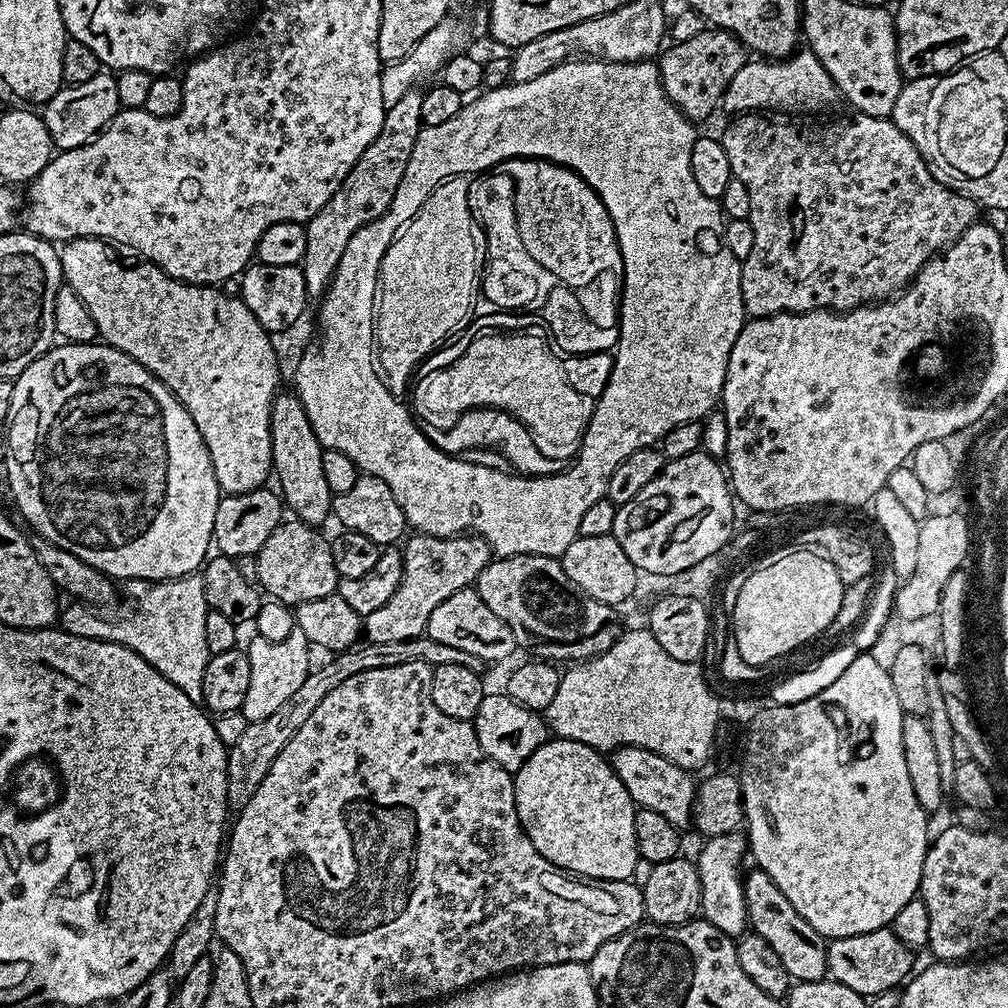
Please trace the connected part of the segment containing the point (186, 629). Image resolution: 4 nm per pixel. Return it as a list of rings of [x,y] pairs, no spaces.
[[[199,573],[189,576],[179,576],[173,580],[133,580],[127,585],[128,596],[132,599],[132,605],[121,616],[99,616],[95,607],[83,602],[72,602],[68,609],[61,611],[58,616],[58,624],[63,631],[90,638],[91,640],[108,640],[111,644],[121,644],[130,650],[134,650],[150,666],[158,670],[178,690],[188,693],[191,701],[202,702],[203,675],[210,658],[209,646],[206,644],[206,614],[209,606],[205,600],[205,586],[203,577]]]

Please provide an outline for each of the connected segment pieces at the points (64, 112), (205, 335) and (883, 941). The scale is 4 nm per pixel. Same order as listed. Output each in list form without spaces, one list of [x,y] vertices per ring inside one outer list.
[[[102,70],[86,82],[78,82],[61,87],[59,92],[43,105],[42,115],[46,130],[57,149],[77,148],[94,140],[99,132],[121,112],[118,98],[117,77],[111,71]]]
[[[78,238],[76,240],[67,241],[59,249],[60,254],[60,270],[62,280],[69,288],[73,288],[78,294],[78,298],[82,298],[82,302],[86,304],[90,310],[90,314],[94,314],[94,322],[99,339],[105,344],[110,344],[120,352],[125,352],[130,358],[134,358],[144,367],[150,374],[154,374],[163,384],[169,388],[174,394],[174,398],[180,403],[190,414],[190,418],[194,418],[194,426],[198,426],[198,432],[204,432],[204,436],[208,436],[208,444],[204,448],[212,448],[212,465],[214,466],[214,478],[218,482],[221,493],[233,496],[234,494],[242,494],[249,492],[255,488],[265,487],[269,483],[272,471],[272,403],[275,402],[278,393],[281,391],[280,385],[280,360],[276,357],[276,348],[272,345],[273,337],[258,322],[258,318],[254,318],[254,314],[250,314],[250,310],[245,306],[239,295],[232,294],[227,296],[226,293],[220,292],[219,287],[205,286],[202,284],[185,284],[182,280],[176,280],[173,276],[168,276],[162,269],[156,267],[155,264],[147,262],[136,262],[140,264],[132,264],[127,268],[122,261],[116,257],[117,249],[113,247],[107,240],[95,240],[94,238]]]
[[[891,927],[879,928],[866,934],[838,938],[828,944],[828,976],[842,986],[850,986],[858,995],[871,998],[884,991],[897,989],[913,975],[913,949],[896,937]]]

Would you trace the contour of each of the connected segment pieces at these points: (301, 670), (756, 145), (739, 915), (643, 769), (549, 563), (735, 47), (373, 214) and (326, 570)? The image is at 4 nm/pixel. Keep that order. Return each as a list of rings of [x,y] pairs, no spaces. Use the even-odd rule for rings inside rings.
[[[296,627],[292,630],[282,643],[266,642],[257,635],[251,639],[249,646],[246,646],[250,658],[250,685],[240,711],[249,723],[261,721],[267,715],[274,714],[279,706],[282,706],[282,703],[286,702],[299,686],[302,686],[302,682],[308,677],[312,668],[310,665],[312,645],[301,628]]]
[[[746,112],[736,114],[731,117],[732,120],[724,128],[724,133],[719,133],[718,139],[720,145],[726,150],[726,158],[730,158],[730,170],[733,177],[742,182],[742,186],[746,186],[746,190],[750,193],[750,214],[748,221],[750,226],[754,226],[754,246],[750,250],[750,254],[742,261],[740,265],[740,281],[742,282],[742,302],[744,303],[744,311],[749,317],[755,318],[758,316],[773,316],[779,312],[819,312],[821,310],[831,310],[833,312],[850,312],[854,308],[862,308],[870,304],[878,304],[886,300],[891,300],[893,296],[904,291],[916,275],[924,269],[925,264],[932,259],[933,256],[944,251],[948,245],[952,244],[969,226],[977,223],[978,205],[975,200],[964,196],[961,192],[955,192],[947,183],[943,184],[940,180],[935,180],[933,169],[930,167],[927,160],[917,144],[910,142],[910,138],[906,134],[902,134],[902,130],[898,130],[898,126],[893,124],[891,119],[882,116],[867,116],[865,112],[856,112],[852,116],[840,116],[837,120],[828,120],[825,124],[811,124],[811,119],[808,118],[780,118],[784,120],[771,120],[771,115],[761,114],[760,112]]]
[[[739,831],[734,832],[727,832],[726,834],[722,834],[721,836],[710,836],[707,837],[703,841],[704,845],[700,848],[700,857],[695,857],[694,863],[696,865],[696,870],[698,872],[698,878],[701,882],[701,900],[700,900],[700,909],[699,909],[699,915],[703,917],[703,919],[708,920],[710,922],[710,926],[718,926],[718,930],[722,930],[722,934],[726,934],[727,936],[733,937],[733,938],[739,938],[745,933],[749,931],[750,925],[748,923],[748,907],[746,906],[746,898],[744,897],[744,889],[746,887],[746,876],[745,873],[742,871],[740,873],[740,867],[744,864],[744,856],[746,860],[746,853],[749,851],[749,846],[747,839]]]
[[[617,748],[611,753],[612,768],[622,778],[622,786],[630,794],[632,803],[637,808],[655,810],[666,818],[674,827],[684,830],[689,827],[694,815],[697,781],[692,780],[693,773],[686,768],[680,768],[674,762],[662,758],[645,748]]]
[[[502,556],[489,560],[488,565],[478,574],[474,585],[477,594],[510,626],[521,645],[529,644],[537,648],[539,659],[549,662],[579,662],[590,660],[593,656],[600,656],[622,635],[620,616],[613,605],[598,602],[598,598],[590,598],[570,578],[566,578],[566,570],[559,559],[550,556]]]
[[[708,26],[702,34],[688,39],[687,42],[678,42],[665,47],[659,57],[658,67],[660,81],[669,102],[685,118],[699,122],[706,119],[715,108],[721,107],[724,91],[730,86],[730,78],[734,78],[734,74],[742,70],[744,63],[746,49],[740,43],[740,39],[725,28]]]
[[[413,90],[402,94],[394,106],[384,109],[382,130],[378,130],[378,138],[362,150],[362,158],[354,162],[350,174],[338,186],[338,190],[305,224],[306,254],[299,266],[306,278],[306,290],[309,297],[320,298],[328,291],[328,283],[336,273],[338,262],[346,250],[346,242],[354,238],[354,230],[366,226],[366,222],[374,222],[394,202],[394,190],[398,190],[398,182],[402,182],[402,174],[406,174],[406,162],[410,158],[410,150],[414,150],[414,142],[422,127],[422,98],[424,92]]]
[[[288,518],[276,527],[266,542],[262,542],[262,550],[255,554],[257,581],[271,599],[295,606],[302,602],[314,602],[314,598],[326,598],[337,591],[340,575],[338,570],[334,570],[332,546],[329,537],[324,537],[320,531],[319,527]]]

